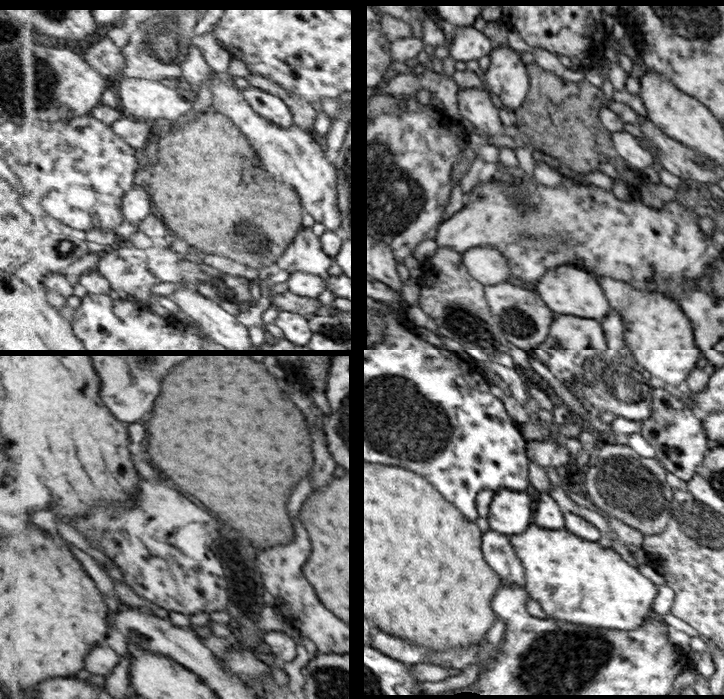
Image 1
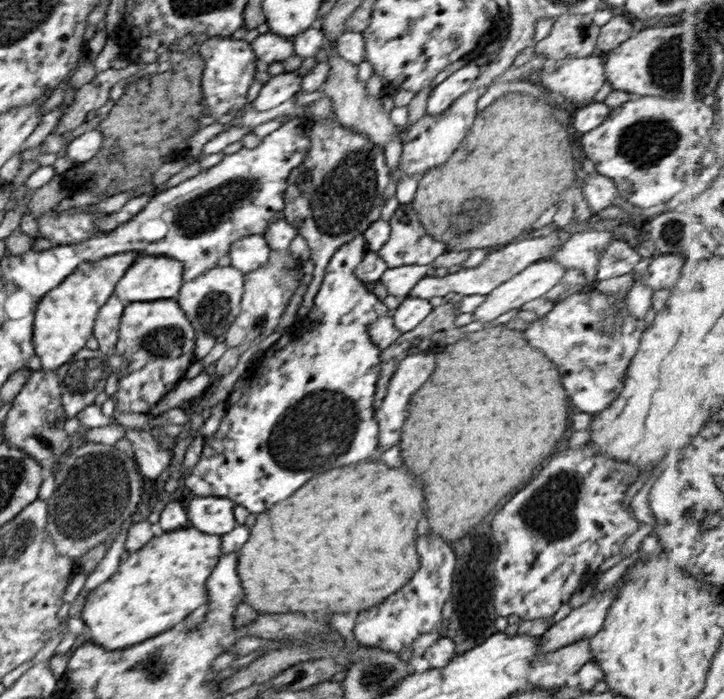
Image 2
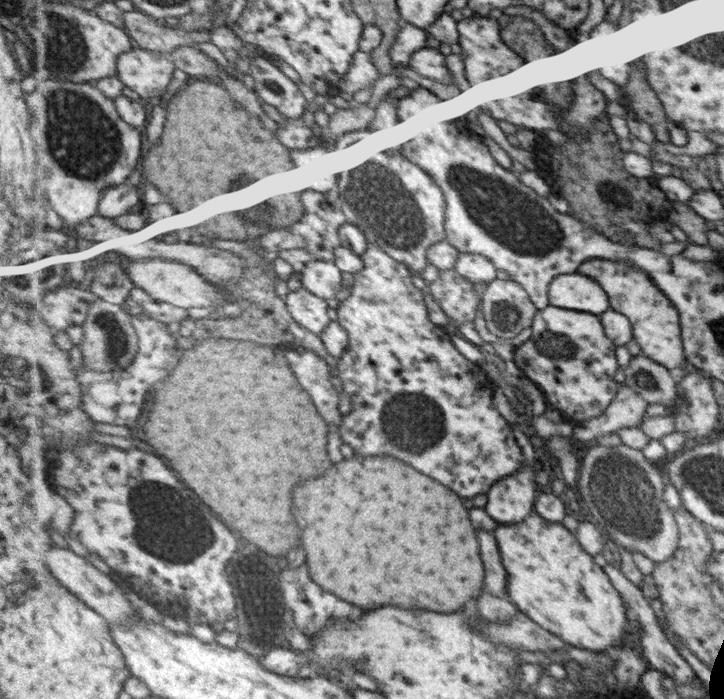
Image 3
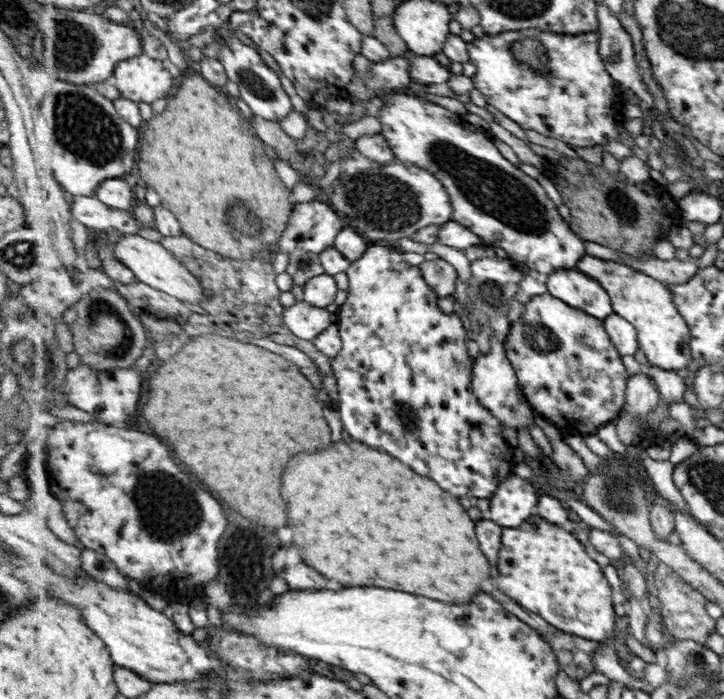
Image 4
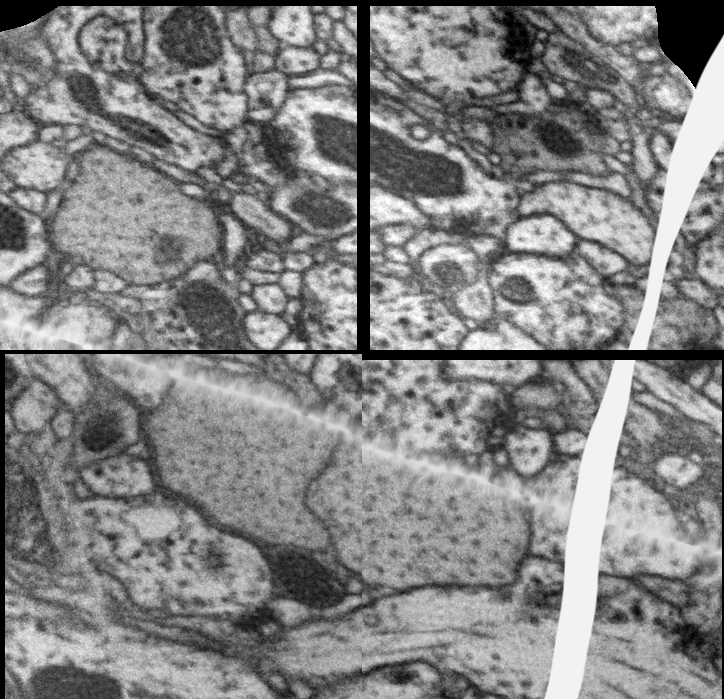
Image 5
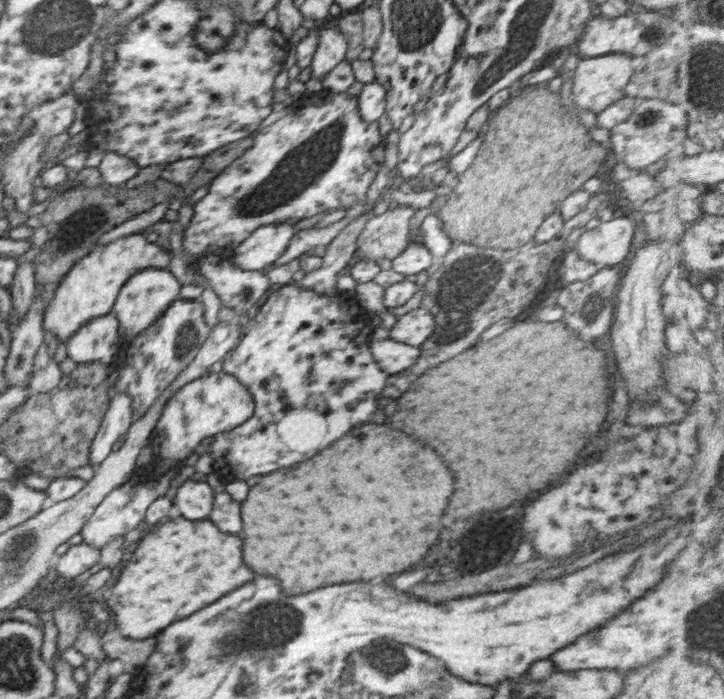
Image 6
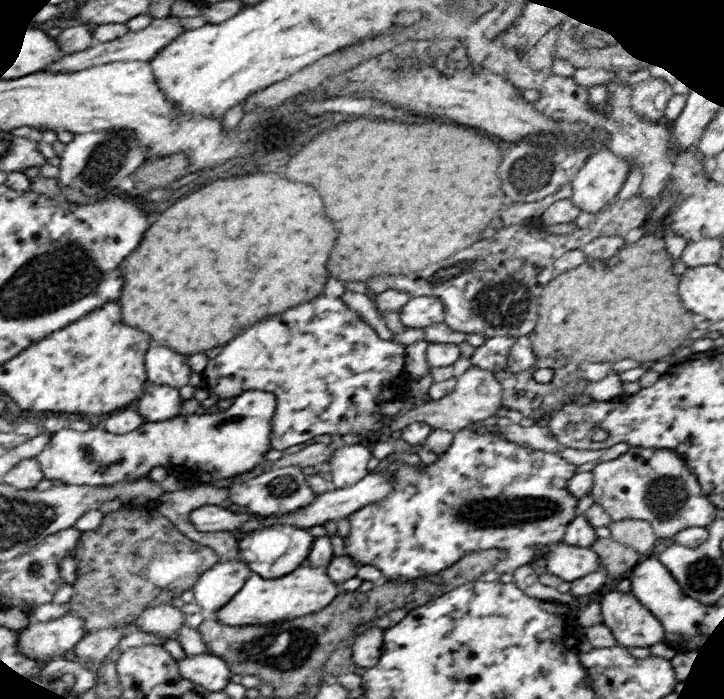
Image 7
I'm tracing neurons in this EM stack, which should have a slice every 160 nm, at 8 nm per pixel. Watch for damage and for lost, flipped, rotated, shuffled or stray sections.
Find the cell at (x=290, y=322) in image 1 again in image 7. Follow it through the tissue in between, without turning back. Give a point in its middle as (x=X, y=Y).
(x=416, y=313)

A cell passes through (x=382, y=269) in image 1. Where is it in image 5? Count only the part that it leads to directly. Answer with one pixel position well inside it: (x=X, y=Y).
(x=377, y=371)

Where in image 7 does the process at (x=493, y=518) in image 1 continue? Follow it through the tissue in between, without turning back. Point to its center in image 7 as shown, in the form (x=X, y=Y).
(x=155, y=403)

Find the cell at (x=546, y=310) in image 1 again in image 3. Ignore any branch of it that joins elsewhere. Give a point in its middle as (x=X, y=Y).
(x=509, y=309)

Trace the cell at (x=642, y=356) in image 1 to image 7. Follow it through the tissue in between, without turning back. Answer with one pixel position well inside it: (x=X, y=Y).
(x=303, y=593)

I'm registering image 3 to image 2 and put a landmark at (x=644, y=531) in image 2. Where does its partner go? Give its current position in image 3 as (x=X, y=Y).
(x=69, y=538)

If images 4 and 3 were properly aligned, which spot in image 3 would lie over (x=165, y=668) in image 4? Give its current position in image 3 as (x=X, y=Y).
(x=176, y=680)

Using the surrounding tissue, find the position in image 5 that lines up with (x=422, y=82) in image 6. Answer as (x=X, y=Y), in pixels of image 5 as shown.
(x=198, y=102)

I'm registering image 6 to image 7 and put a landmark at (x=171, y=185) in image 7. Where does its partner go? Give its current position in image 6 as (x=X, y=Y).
(x=384, y=595)

